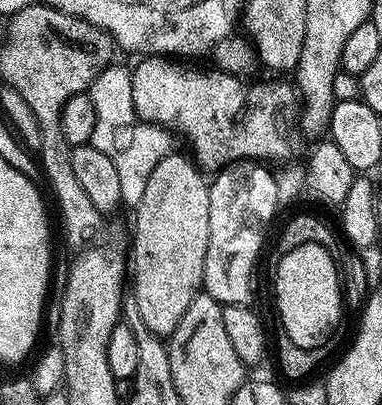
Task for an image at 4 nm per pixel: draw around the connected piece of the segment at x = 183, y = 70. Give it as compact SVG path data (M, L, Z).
M145 55L140 58L141 61L137 66L132 66L131 72L133 78L131 79L131 97L135 103L135 109L141 116L142 121L149 121L152 125L159 125L166 130L172 131L174 134L182 133L183 136L189 140L191 150L191 156L194 161L202 170L220 171L225 168L226 165L234 165L237 161L248 161L250 159L256 159L262 163L274 163L273 161L293 161L301 153L301 137L303 138L303 129L299 124L299 118L303 113L303 101L299 96L296 88L292 84L289 85L285 81L245 81L249 79L242 79L236 73L222 73L220 69L216 67L210 67L210 69L196 69L196 64L182 63L177 59L170 59L165 55Z

